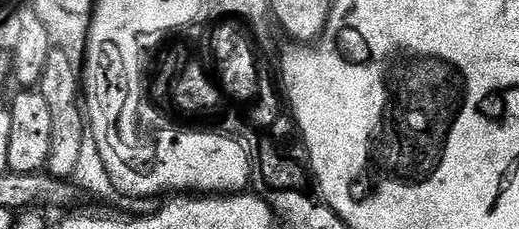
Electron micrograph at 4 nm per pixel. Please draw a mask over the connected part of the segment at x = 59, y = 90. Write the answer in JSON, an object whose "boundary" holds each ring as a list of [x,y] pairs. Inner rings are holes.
{"boundary":[[[53,51],[48,59],[39,84],[37,86],[38,92],[43,94],[45,103],[49,107],[49,115],[51,116],[51,142],[49,143],[49,155],[47,156],[47,163],[45,166],[46,172],[50,173],[52,177],[60,179],[71,179],[76,175],[75,172],[79,169],[79,160],[83,157],[83,137],[85,141],[85,113],[81,108],[81,97],[79,101],[79,83],[75,79],[75,69],[71,66],[69,58],[63,54],[63,51]]]}

